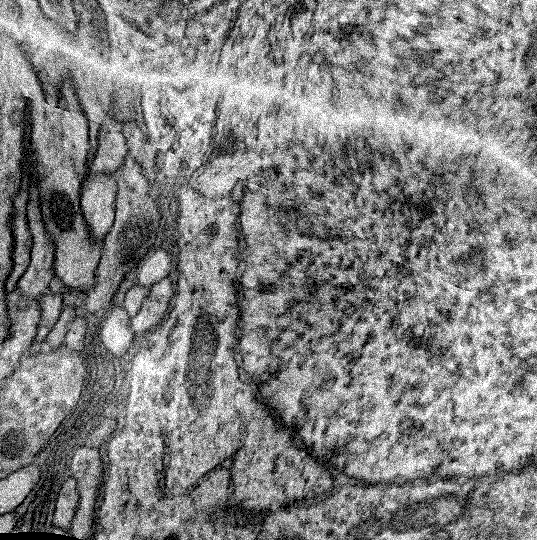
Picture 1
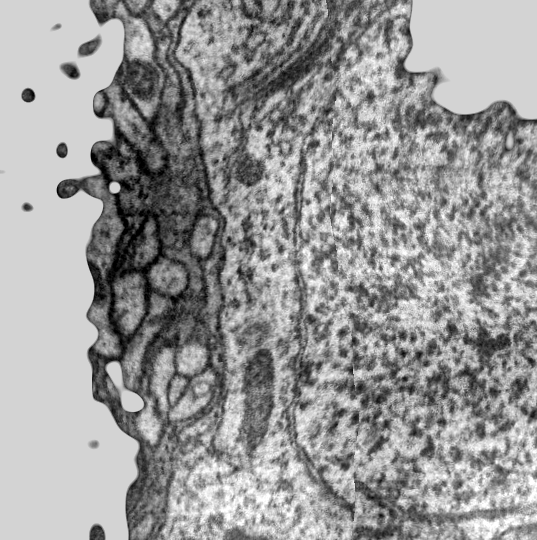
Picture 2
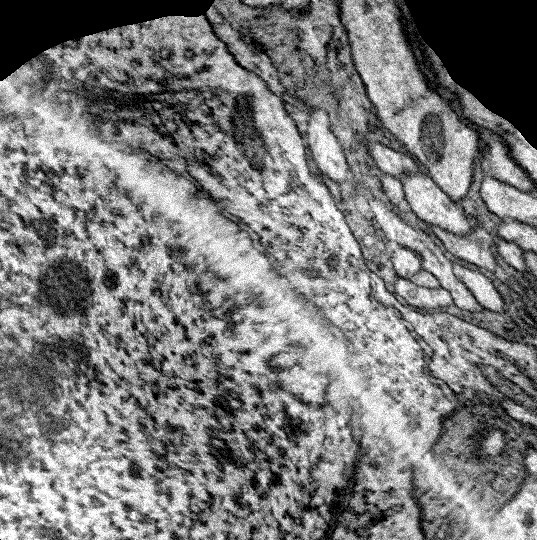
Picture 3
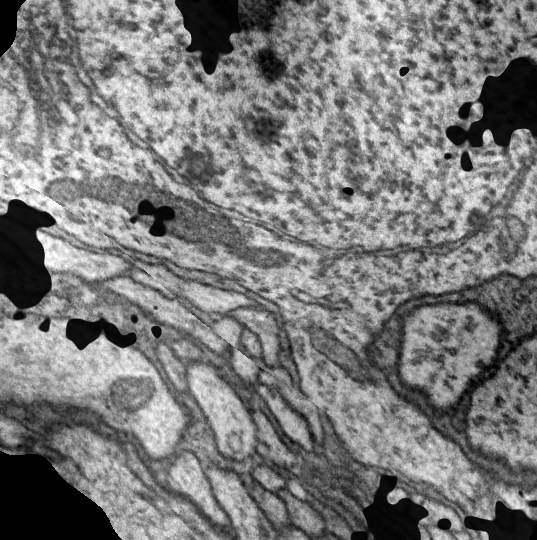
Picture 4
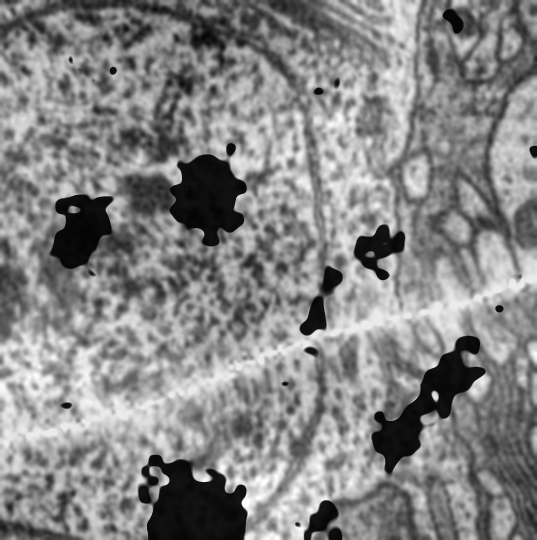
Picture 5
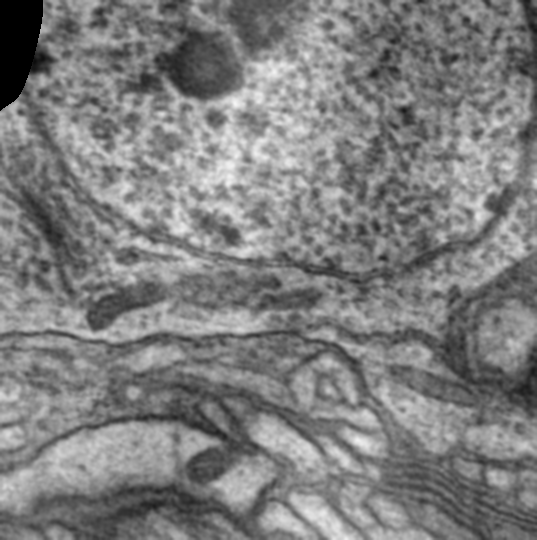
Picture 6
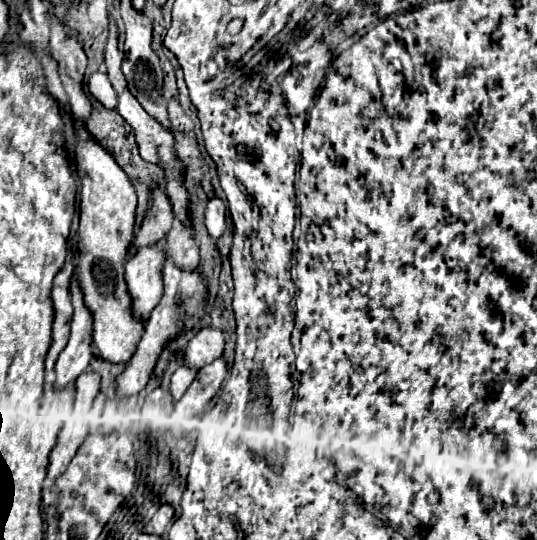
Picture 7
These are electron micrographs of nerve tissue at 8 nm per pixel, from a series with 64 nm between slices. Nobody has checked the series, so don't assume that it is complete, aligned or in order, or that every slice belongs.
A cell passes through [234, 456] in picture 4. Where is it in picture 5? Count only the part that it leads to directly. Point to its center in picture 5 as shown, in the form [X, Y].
[495, 262]

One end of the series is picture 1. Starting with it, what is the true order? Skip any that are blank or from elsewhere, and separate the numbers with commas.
1, 7, 2, 5, 3, 6, 4

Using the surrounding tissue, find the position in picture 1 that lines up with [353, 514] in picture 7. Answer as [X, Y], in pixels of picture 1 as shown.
[271, 435]

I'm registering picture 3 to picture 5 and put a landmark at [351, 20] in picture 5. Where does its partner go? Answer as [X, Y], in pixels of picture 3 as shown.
[164, 80]

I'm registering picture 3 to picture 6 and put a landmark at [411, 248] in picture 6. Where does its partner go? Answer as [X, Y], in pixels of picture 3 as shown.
[332, 383]

